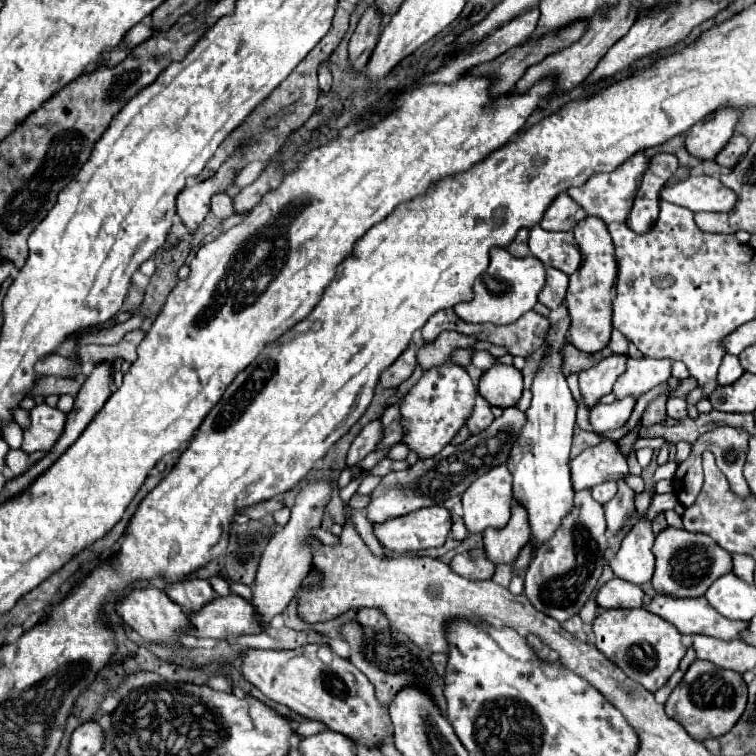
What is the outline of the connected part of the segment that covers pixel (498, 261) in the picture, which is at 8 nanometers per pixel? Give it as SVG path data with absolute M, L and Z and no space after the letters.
M493 247L487 271L475 279L473 299L455 305L453 309L467 323L509 325L533 309L533 305L537 303L537 295L543 287L545 287L545 265L537 257L527 255L519 259L513 257L503 247Z

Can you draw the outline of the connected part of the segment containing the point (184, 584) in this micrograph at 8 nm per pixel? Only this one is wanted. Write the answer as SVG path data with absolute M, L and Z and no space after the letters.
M193 579L193 581L181 581L181 583L173 583L165 589L165 593L183 607L183 611L187 615L197 613L201 607L205 607L207 603L211 603L215 599L215 591L209 585L209 581L203 579Z

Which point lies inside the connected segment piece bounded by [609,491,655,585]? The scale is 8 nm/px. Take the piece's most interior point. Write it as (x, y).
(634, 562)

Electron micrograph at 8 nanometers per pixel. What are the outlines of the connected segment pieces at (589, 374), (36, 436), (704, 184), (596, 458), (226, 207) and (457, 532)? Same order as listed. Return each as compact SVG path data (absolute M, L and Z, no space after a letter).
M611 353L591 369L579 373L579 389L589 407L593 407L603 395L611 393L613 383L627 369L627 359L627 353Z
M47 403L37 405L31 409L31 427L25 431L23 437L23 451L43 451L49 453L51 447L59 441L59 435L63 435L63 427L67 421L67 413L59 411L57 407L49 407Z
M691 175L685 181L663 187L661 199L687 207L693 213L727 213L735 207L737 195L729 187L725 187L717 177Z
M603 439L599 445L595 447L587 447L585 451L581 451L573 461L571 461L571 479L573 479L573 487L575 491L587 489L587 487L595 487L599 483L605 481L619 481L627 475L627 459L619 449L619 443L615 439Z
M221 193L221 195L215 195L211 199L211 207L213 207L213 213L217 213L217 221L223 223L227 217L233 217L235 215L235 209L233 209L233 201L227 193Z
M451 511L451 519L453 519L451 537L455 537L455 539L465 539L465 537L467 537L467 529L465 529L465 525L463 525L463 519L461 519L455 511Z

